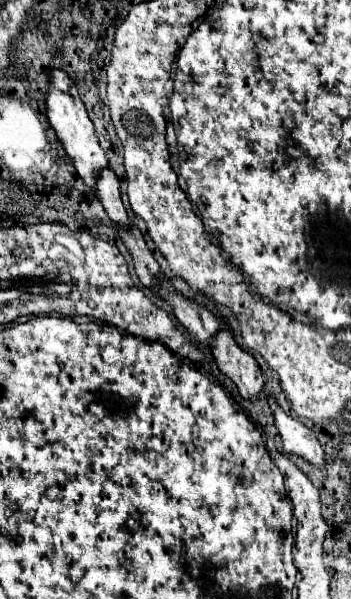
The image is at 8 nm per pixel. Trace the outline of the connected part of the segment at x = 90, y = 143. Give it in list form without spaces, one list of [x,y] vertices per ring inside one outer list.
[[[52,70],[50,74],[50,88],[46,92],[46,116],[50,126],[56,130],[62,146],[66,148],[66,154],[72,158],[78,176],[90,186],[96,186],[96,178],[98,172],[108,166],[108,160],[104,156],[104,150],[98,144],[98,138],[94,134],[94,124],[86,114],[84,102],[78,96],[78,88],[76,84],[68,78],[68,74],[64,70]]]

